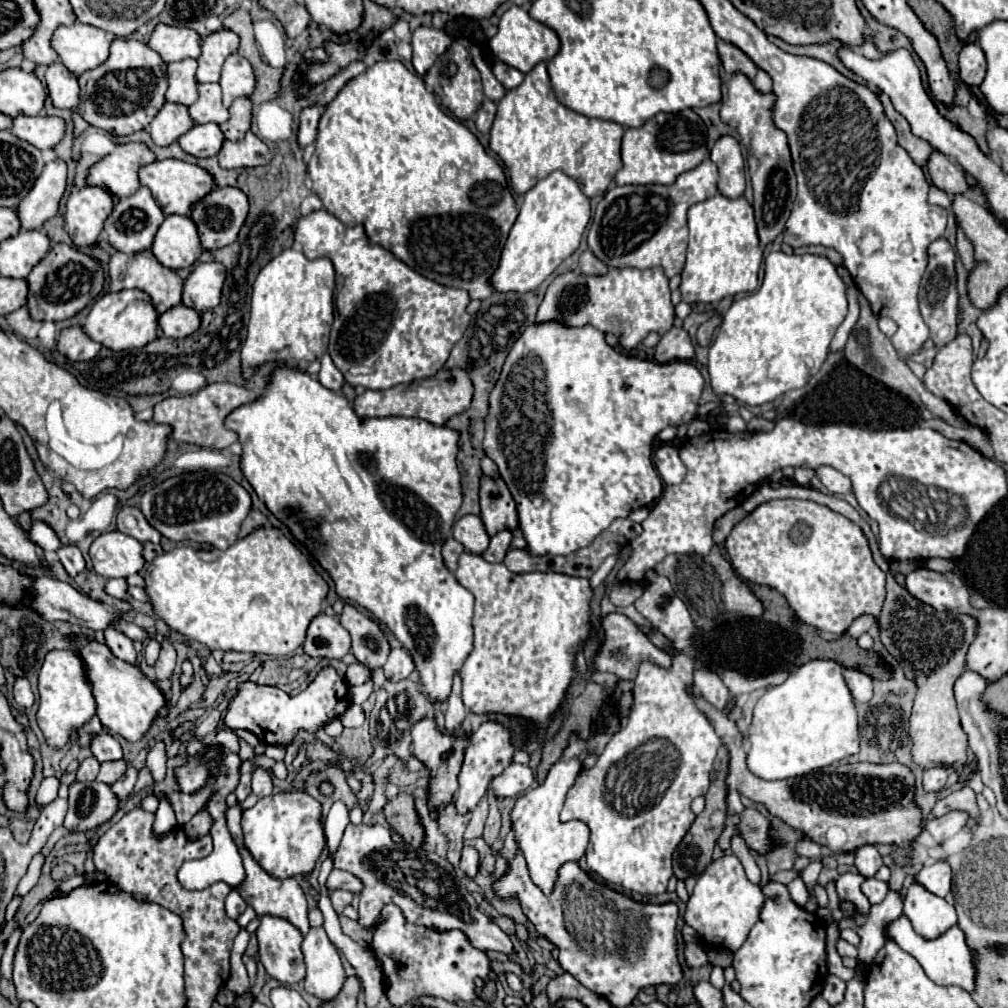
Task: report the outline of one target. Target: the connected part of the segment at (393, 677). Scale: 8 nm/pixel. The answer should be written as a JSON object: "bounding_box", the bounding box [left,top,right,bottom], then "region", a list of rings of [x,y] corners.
{"bounding_box":[384,649,414,681],"region":[[[392,649],[388,655],[388,661],[384,665],[384,673],[388,681],[402,681],[414,671],[414,661],[406,653],[406,649]]]}

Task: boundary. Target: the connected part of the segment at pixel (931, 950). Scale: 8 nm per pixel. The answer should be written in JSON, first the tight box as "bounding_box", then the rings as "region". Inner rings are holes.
{"bounding_box":[886,915,978,991],"region":[[[902,915],[902,917],[894,919],[890,925],[886,925],[886,939],[894,941],[902,951],[912,955],[922,965],[924,973],[936,985],[946,985],[946,987],[956,985],[966,991],[974,991],[974,981],[978,975],[976,953],[974,953],[974,949],[970,949],[970,945],[966,945],[966,935],[962,933],[962,929],[958,925],[950,927],[946,933],[942,933],[936,939],[926,939],[926,937],[918,935],[914,931],[914,927],[910,925],[910,919],[906,915]]]}

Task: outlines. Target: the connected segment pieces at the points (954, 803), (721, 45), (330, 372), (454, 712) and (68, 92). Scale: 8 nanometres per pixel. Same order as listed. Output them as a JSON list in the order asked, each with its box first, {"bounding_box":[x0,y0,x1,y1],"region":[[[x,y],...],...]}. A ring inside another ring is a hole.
[{"bounding_box":[932,785,978,817],"region":[[[966,785],[950,795],[946,795],[944,799],[940,799],[934,809],[932,809],[932,815],[934,817],[942,817],[944,813],[952,811],[952,809],[964,809],[968,811],[972,817],[978,817],[978,805],[976,805],[976,793]]]},{"bounding_box":[718,41,758,81],"region":[[[718,41],[718,55],[720,55],[722,65],[724,65],[728,75],[746,73],[746,77],[750,77],[750,81],[756,77],[756,71],[758,71],[756,65],[738,47],[724,43],[724,41]]]},{"bounding_box":[318,353,344,393],"region":[[[328,353],[322,357],[322,369],[320,369],[320,373],[318,373],[318,381],[320,381],[326,389],[330,389],[330,391],[336,391],[336,393],[342,391],[344,377],[342,377],[342,373],[336,369],[336,365],[332,363],[332,359],[330,359]]]},{"bounding_box":[444,675,466,731],"region":[[[454,675],[454,685],[452,685],[450,697],[446,699],[446,713],[444,715],[446,715],[446,729],[448,731],[454,731],[466,715],[466,709],[462,705],[462,697],[460,697],[460,677],[458,675]]]},{"bounding_box":[46,63,80,109],"region":[[[52,63],[46,71],[46,85],[54,107],[76,109],[80,99],[80,87],[74,73],[70,73],[62,63]]]}]

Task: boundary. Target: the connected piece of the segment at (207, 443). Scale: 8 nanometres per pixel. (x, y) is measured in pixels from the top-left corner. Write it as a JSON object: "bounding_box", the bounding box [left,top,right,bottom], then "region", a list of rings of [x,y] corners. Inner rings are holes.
{"bounding_box":[154,383,258,449],"region":[[[210,383],[204,389],[200,389],[194,395],[184,397],[168,397],[154,405],[154,423],[164,423],[172,427],[170,439],[178,443],[192,443],[198,447],[212,447],[212,449],[226,449],[232,443],[238,441],[238,435],[234,431],[228,431],[224,427],[224,419],[238,407],[256,401],[258,395],[242,385],[234,383]]]}

